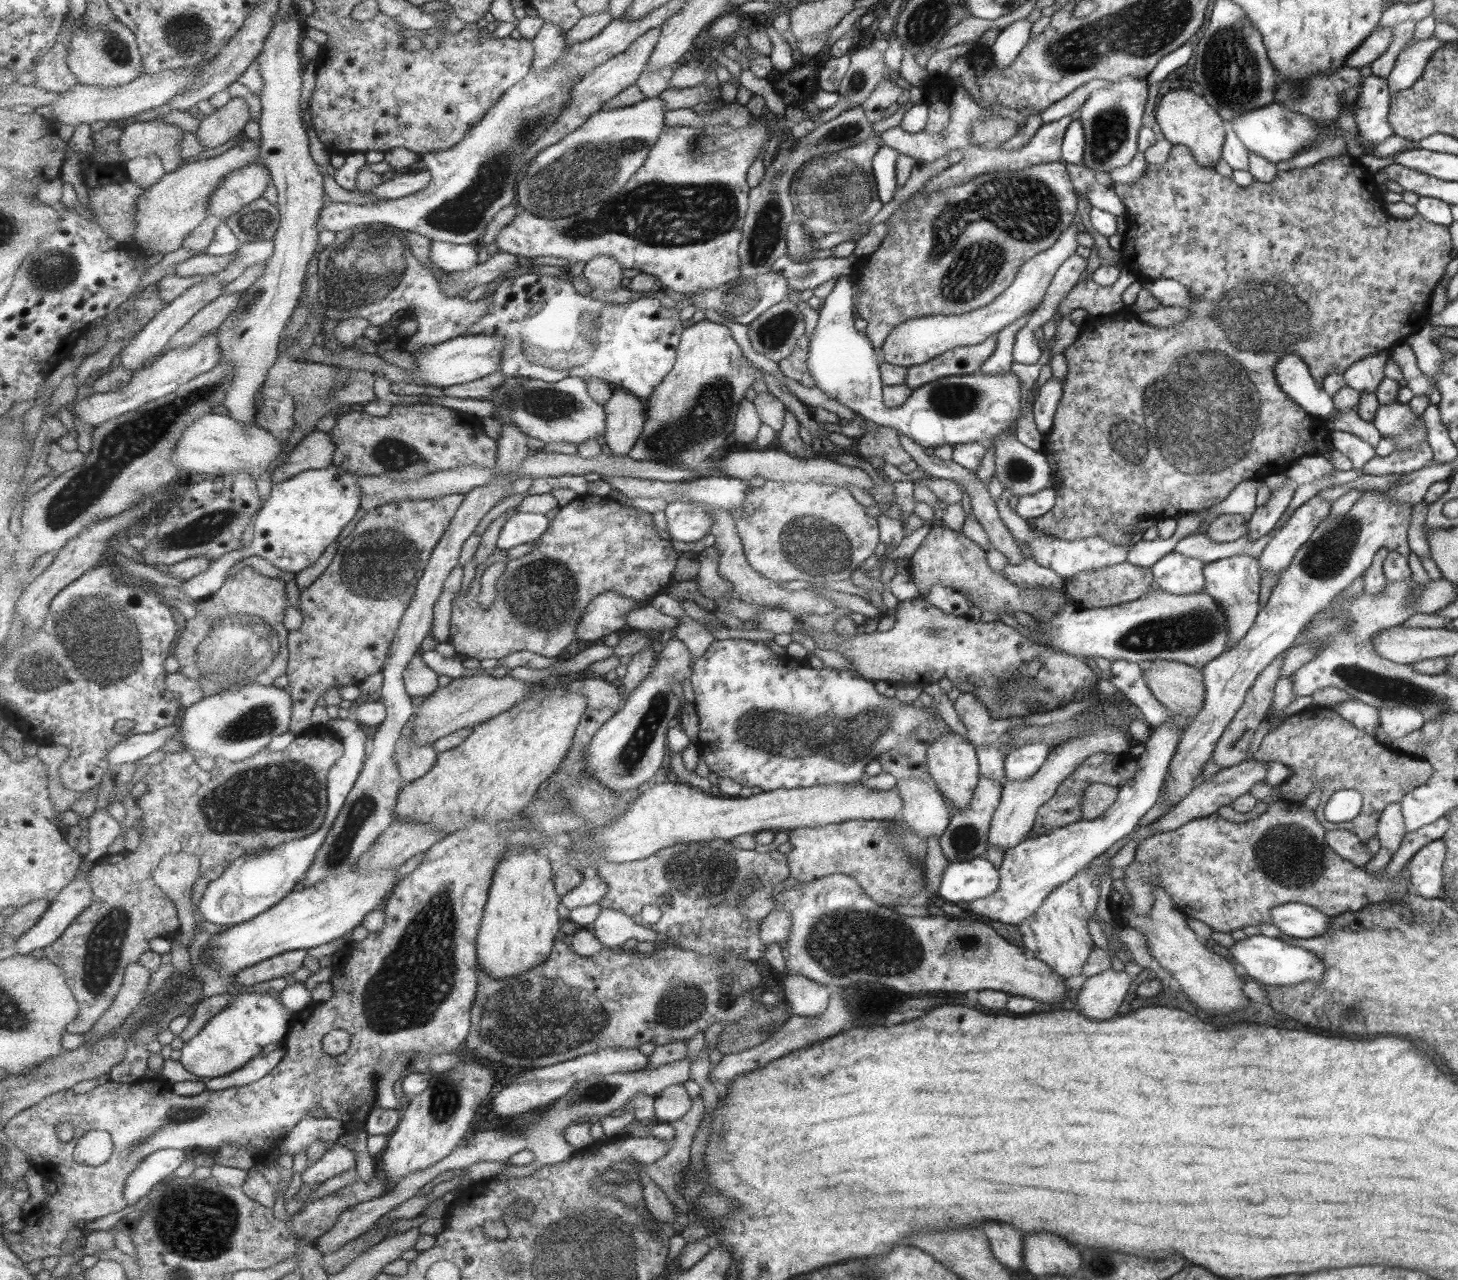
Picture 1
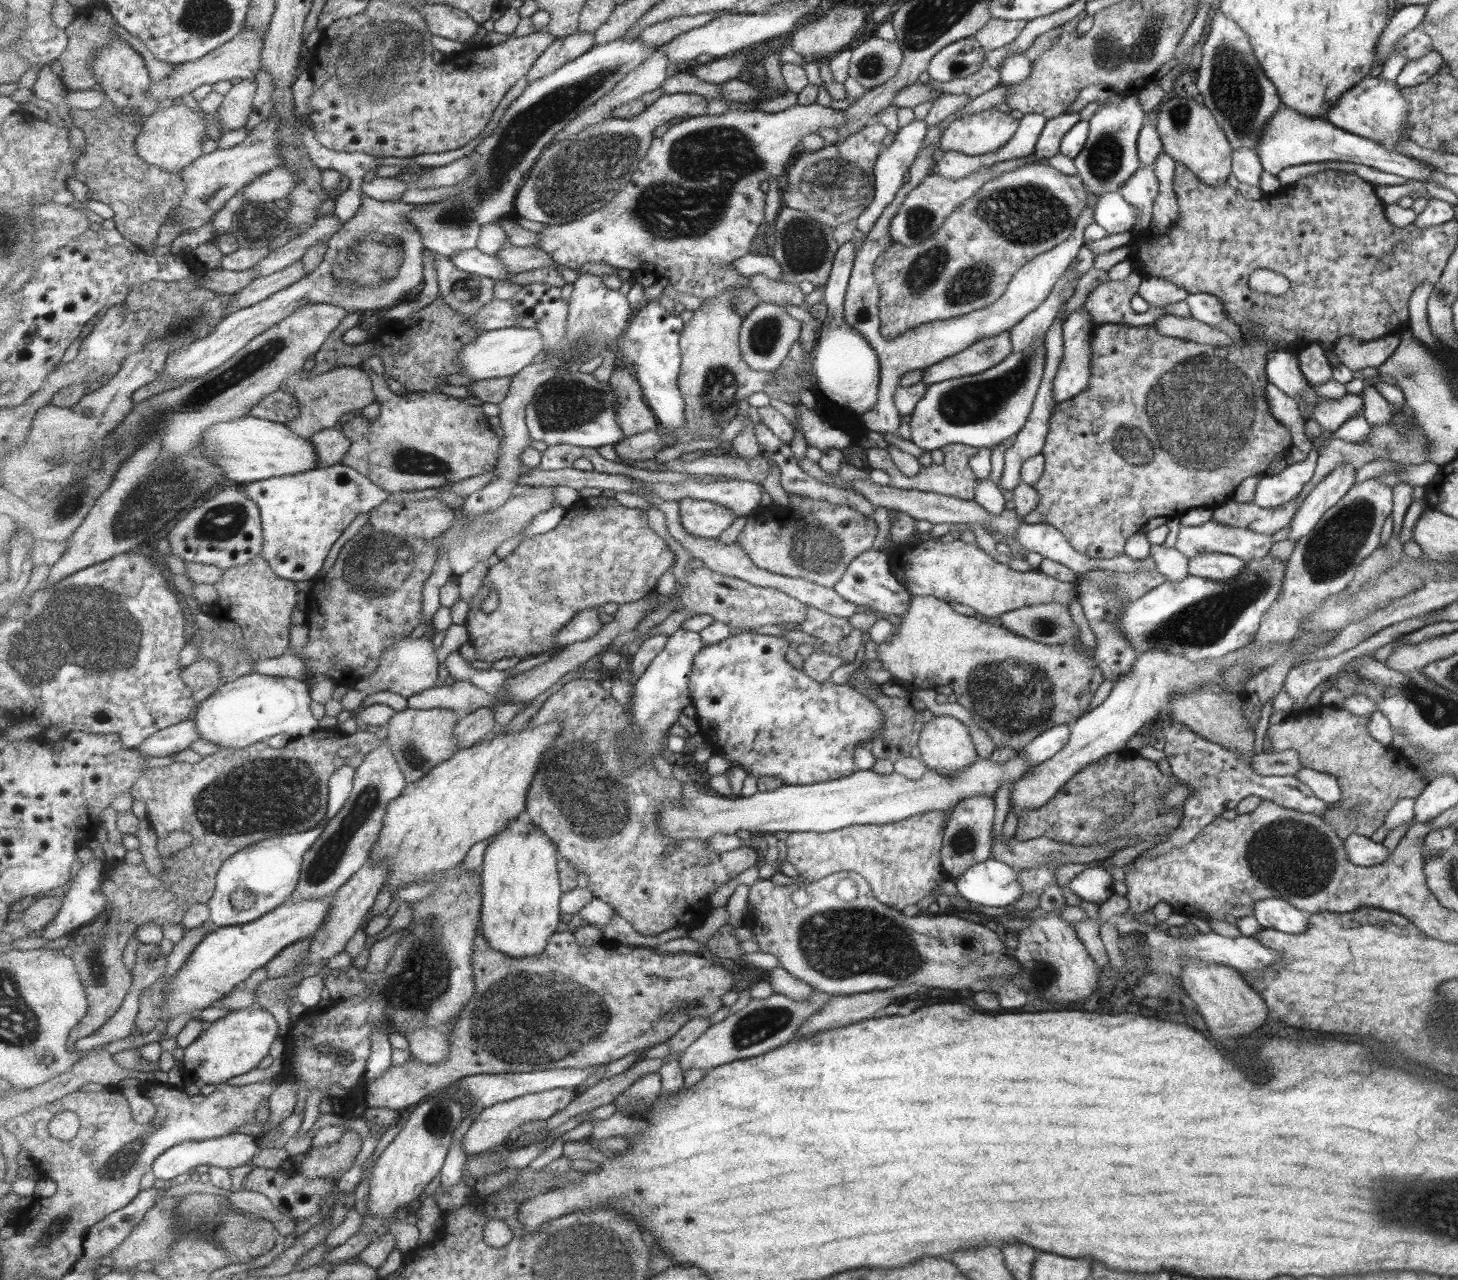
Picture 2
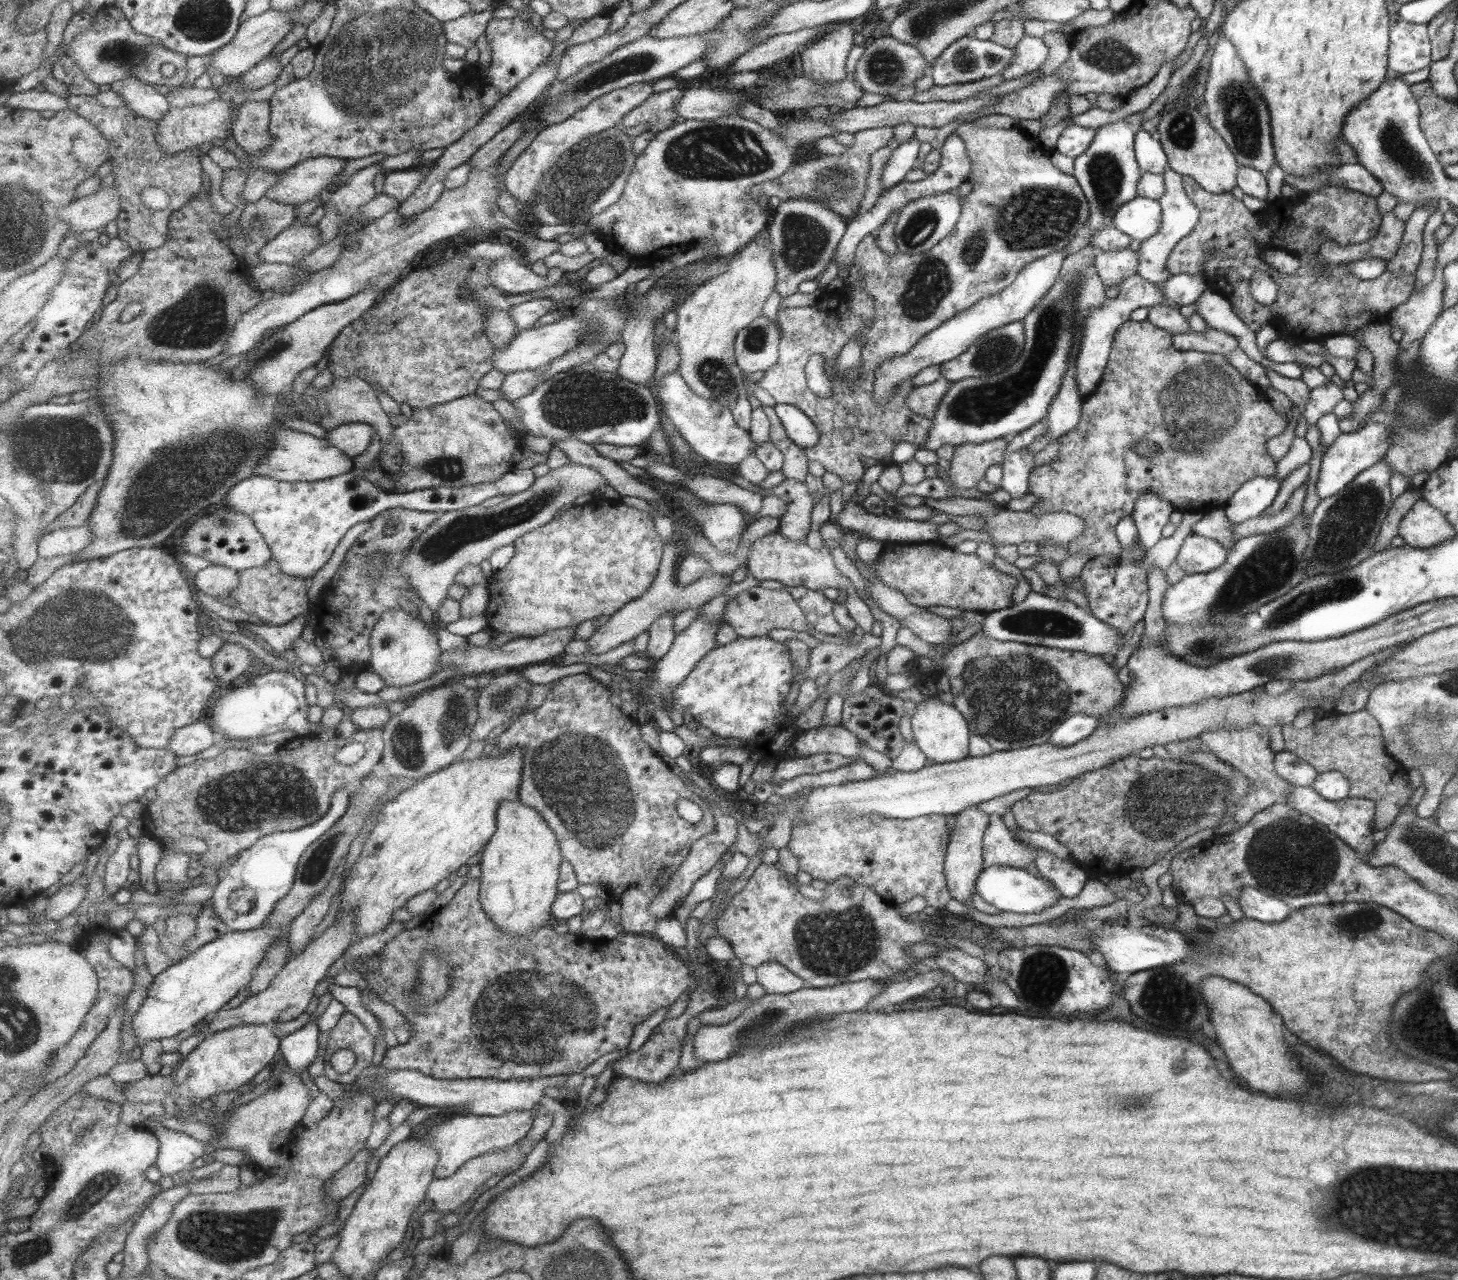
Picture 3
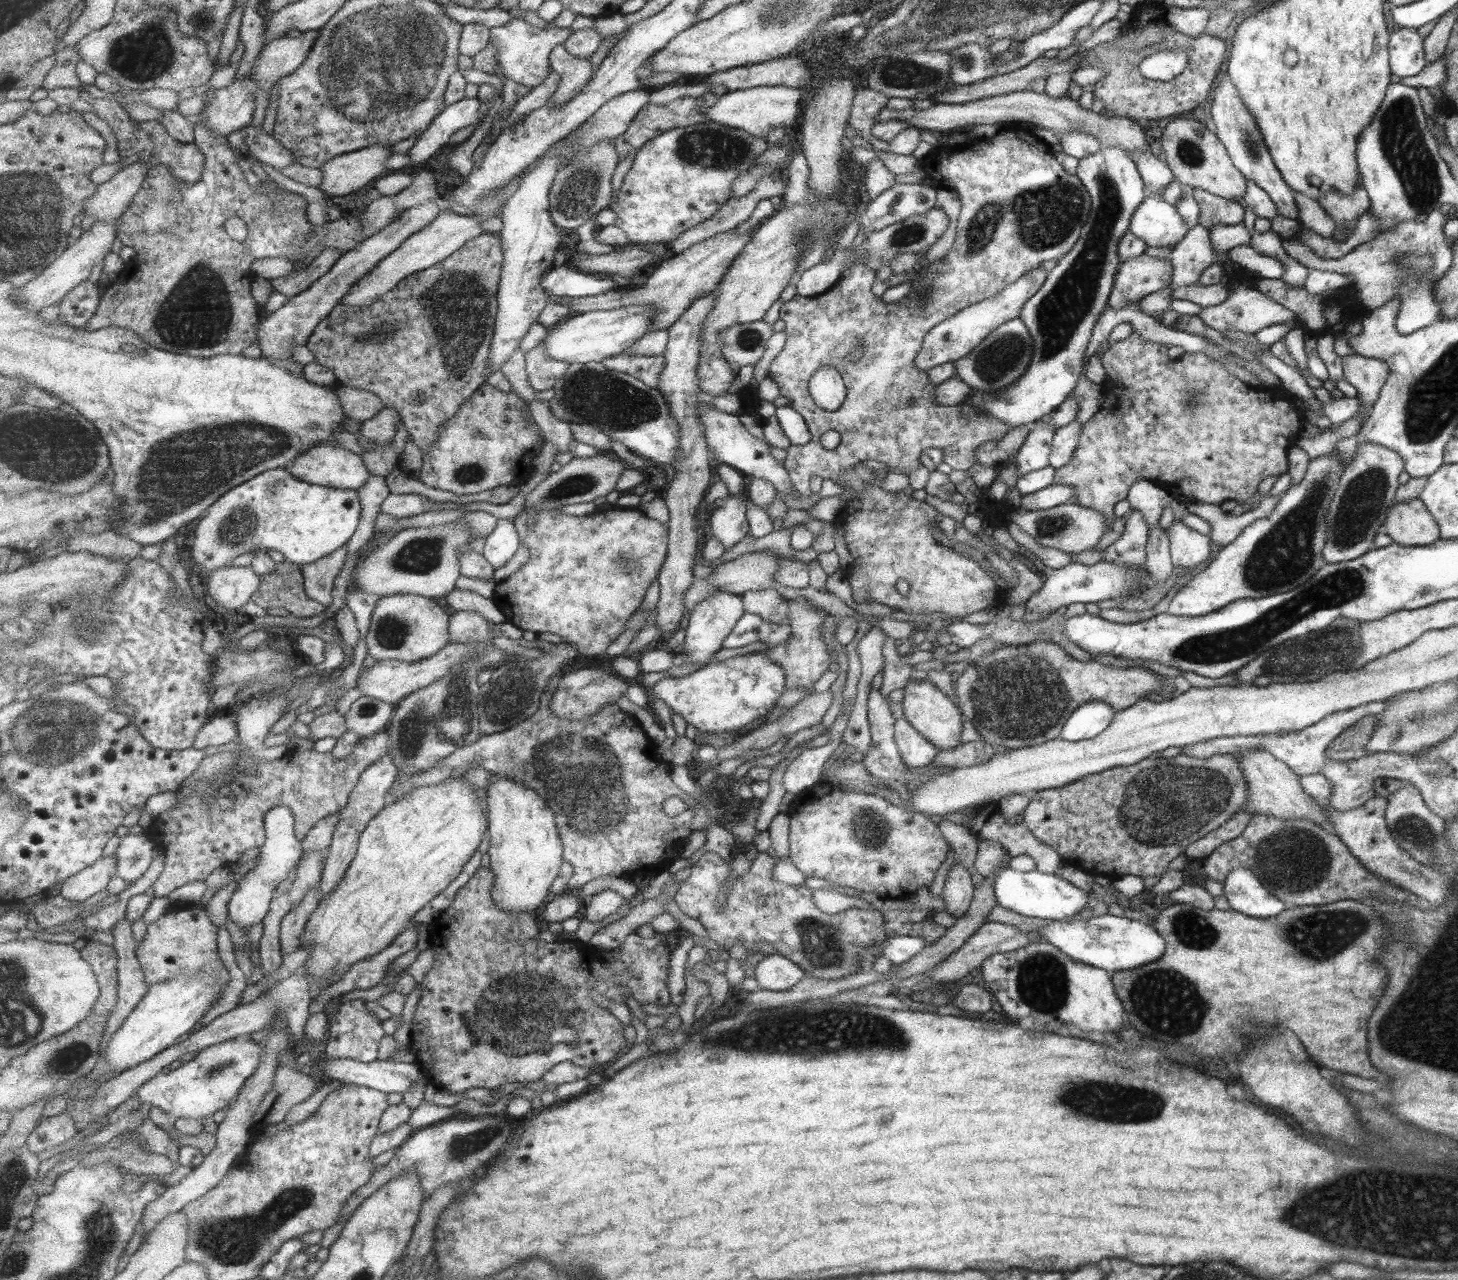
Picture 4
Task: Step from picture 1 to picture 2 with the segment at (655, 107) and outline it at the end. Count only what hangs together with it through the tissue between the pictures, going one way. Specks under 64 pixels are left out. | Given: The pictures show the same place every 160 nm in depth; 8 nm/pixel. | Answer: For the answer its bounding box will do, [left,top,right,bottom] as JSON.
[516,93,709,226]

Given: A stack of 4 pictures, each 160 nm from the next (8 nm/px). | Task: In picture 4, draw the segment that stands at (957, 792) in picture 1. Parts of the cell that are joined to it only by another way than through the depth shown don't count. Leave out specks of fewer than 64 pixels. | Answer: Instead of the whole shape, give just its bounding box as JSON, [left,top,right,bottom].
[901,680,963,752]

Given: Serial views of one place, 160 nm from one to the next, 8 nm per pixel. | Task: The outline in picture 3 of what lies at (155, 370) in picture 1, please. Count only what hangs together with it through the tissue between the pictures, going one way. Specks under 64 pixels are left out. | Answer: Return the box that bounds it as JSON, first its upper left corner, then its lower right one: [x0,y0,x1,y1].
[224,160,591,356]

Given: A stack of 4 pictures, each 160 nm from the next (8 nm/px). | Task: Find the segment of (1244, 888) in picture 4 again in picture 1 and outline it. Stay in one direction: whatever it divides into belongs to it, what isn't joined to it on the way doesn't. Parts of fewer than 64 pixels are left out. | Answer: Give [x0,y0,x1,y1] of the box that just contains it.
[1270,902,1331,939]

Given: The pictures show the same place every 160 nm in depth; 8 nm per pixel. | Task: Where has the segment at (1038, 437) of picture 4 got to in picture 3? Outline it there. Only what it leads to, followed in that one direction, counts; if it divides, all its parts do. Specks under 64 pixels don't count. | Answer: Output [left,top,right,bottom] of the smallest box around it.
[1001,450,1034,498]

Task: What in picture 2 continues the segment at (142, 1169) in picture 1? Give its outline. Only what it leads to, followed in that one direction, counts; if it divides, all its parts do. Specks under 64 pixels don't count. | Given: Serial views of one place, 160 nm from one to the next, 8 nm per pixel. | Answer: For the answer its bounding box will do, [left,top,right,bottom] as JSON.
[152,1133,260,1180]

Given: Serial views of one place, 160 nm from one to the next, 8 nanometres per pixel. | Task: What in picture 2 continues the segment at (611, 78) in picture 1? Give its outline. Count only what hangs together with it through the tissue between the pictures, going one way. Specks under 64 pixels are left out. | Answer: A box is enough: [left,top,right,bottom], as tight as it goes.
[641,11,719,47]

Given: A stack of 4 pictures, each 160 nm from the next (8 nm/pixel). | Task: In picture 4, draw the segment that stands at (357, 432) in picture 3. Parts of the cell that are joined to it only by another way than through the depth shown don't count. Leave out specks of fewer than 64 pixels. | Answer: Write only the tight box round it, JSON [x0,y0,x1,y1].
[358,407,404,445]

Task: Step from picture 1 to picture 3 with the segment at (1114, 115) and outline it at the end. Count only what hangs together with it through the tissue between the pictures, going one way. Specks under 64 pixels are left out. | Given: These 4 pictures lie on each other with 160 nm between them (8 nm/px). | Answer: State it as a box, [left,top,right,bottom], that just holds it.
[1072,120,1143,232]

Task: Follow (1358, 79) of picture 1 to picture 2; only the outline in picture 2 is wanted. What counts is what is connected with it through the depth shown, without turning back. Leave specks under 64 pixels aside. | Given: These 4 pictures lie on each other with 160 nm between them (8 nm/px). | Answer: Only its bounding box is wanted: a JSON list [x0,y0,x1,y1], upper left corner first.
[1325,76,1410,151]

